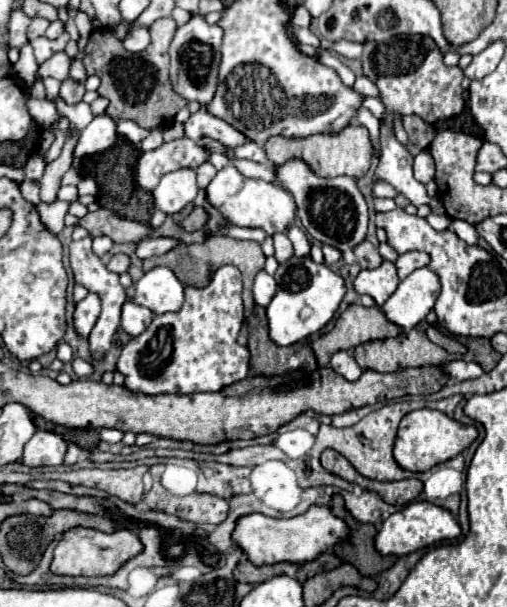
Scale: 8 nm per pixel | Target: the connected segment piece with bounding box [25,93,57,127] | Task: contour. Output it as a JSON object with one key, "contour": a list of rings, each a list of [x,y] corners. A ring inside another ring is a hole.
{"contour":[[[25,93],[25,103],[27,103],[27,109],[29,109],[29,115],[35,119],[35,123],[39,123],[41,127],[49,127],[55,119],[57,119],[57,113],[55,113],[55,105],[49,103],[49,101],[39,101],[39,99],[33,99]]]}

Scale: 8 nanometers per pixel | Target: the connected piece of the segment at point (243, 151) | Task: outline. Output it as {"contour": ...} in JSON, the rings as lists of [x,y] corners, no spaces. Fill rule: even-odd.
{"contour":[[[253,141],[237,147],[235,155],[243,157],[243,159],[249,159],[249,161],[255,161],[255,163],[265,163],[267,161],[267,153],[265,153],[263,145],[261,143],[253,143]]]}

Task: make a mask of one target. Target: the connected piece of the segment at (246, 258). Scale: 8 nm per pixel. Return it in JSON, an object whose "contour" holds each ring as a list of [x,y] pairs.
{"contour":[[[227,235],[209,237],[211,239],[211,269],[221,265],[235,265],[243,273],[243,303],[245,317],[253,313],[253,279],[265,265],[265,255],[259,243],[253,241],[237,241]]]}

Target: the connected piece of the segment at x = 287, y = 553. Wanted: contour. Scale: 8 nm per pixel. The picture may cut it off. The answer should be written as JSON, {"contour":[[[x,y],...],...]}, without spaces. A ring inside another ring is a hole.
{"contour":[[[313,505],[307,513],[297,515],[293,519],[273,519],[263,513],[253,513],[237,519],[237,527],[233,531],[233,541],[247,553],[253,565],[273,565],[281,561],[289,563],[307,563],[315,561],[319,555],[327,553],[337,543],[349,539],[349,527],[343,519],[335,517],[329,507]]]}

